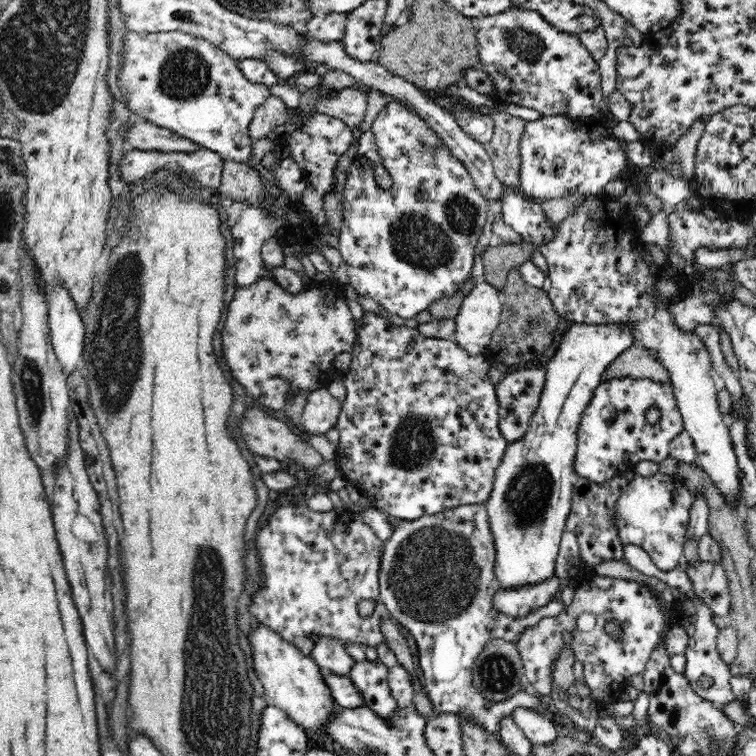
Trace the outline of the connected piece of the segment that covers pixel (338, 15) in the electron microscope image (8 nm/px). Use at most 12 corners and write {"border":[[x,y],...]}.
{"border":[[347,11],[325,18],[313,16],[303,30],[324,42],[340,41],[346,33]]}

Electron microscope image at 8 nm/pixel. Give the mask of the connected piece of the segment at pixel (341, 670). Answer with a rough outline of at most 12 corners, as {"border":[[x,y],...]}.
{"border":[[313,636],[309,654],[323,671],[347,675],[355,660],[338,638]]}

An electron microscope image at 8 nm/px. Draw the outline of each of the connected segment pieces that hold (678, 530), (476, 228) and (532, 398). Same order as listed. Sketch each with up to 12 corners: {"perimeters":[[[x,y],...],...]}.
{"perimeters":[[[634,475],[613,504],[621,544],[660,570],[683,562],[692,493]],[[426,121],[371,126],[342,190],[349,284],[414,318],[470,278],[489,202]],[[512,369],[496,385],[499,429],[524,436],[539,406],[546,371]]]}

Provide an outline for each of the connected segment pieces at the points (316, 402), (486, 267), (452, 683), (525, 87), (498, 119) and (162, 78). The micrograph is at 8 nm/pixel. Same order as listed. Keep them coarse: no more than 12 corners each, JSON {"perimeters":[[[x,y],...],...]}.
{"perimeters":[[[310,392],[301,424],[311,435],[336,426],[343,402]],[[528,242],[488,246],[484,281],[502,292],[514,267],[531,261]],[[485,503],[390,521],[379,601],[414,636],[435,714],[496,733],[476,658],[565,608],[494,608]],[[527,7],[475,21],[495,104],[592,117],[598,62]],[[493,108],[483,147],[498,180],[519,190],[519,142],[528,122]],[[182,31],[122,36],[135,114],[252,162],[271,95]]]}

